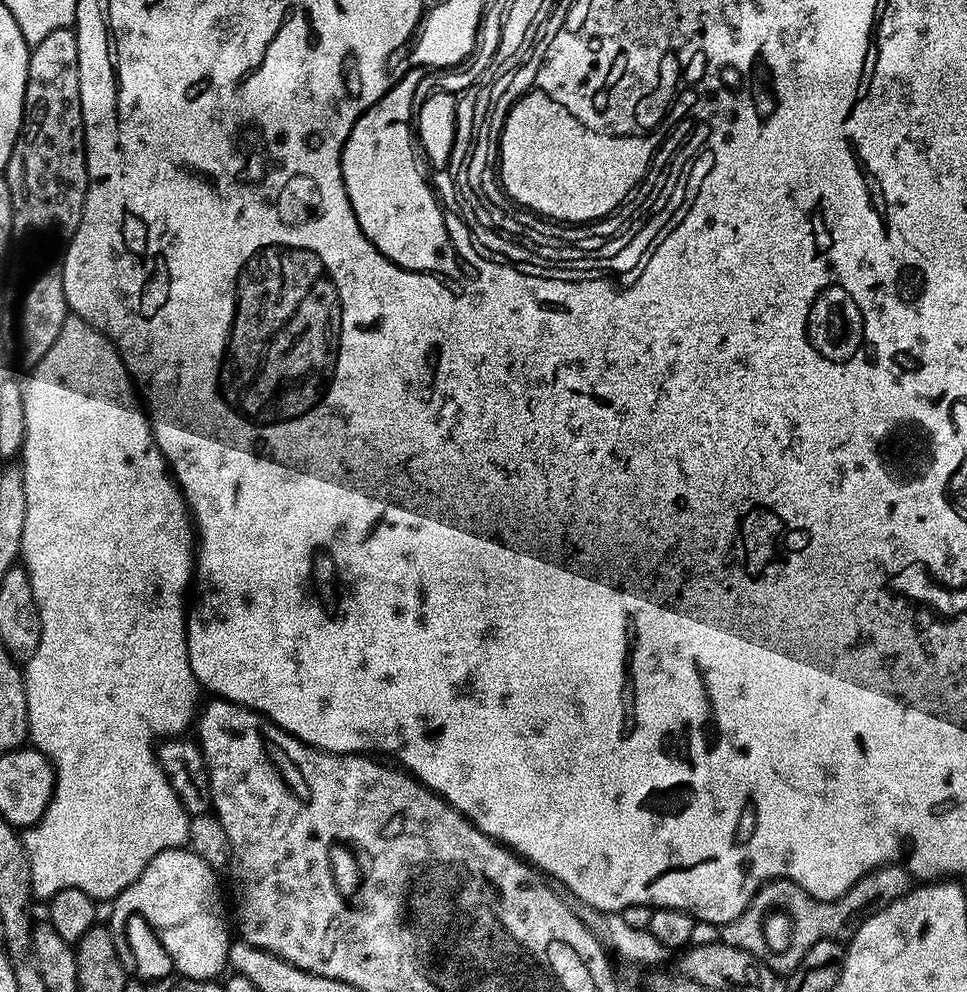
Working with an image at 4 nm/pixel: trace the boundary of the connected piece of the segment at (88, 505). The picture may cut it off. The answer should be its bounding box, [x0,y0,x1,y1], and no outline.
[20,315,202,902]

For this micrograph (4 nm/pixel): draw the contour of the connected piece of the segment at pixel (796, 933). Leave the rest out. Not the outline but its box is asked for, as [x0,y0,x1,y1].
[722,863,914,974]

